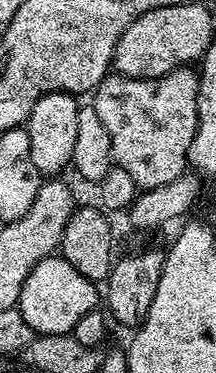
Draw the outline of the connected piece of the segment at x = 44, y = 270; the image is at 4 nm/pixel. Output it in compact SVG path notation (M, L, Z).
M54 254L36 264L21 288L17 309L36 335L72 333L78 320L98 307L96 283L82 276L60 255Z

